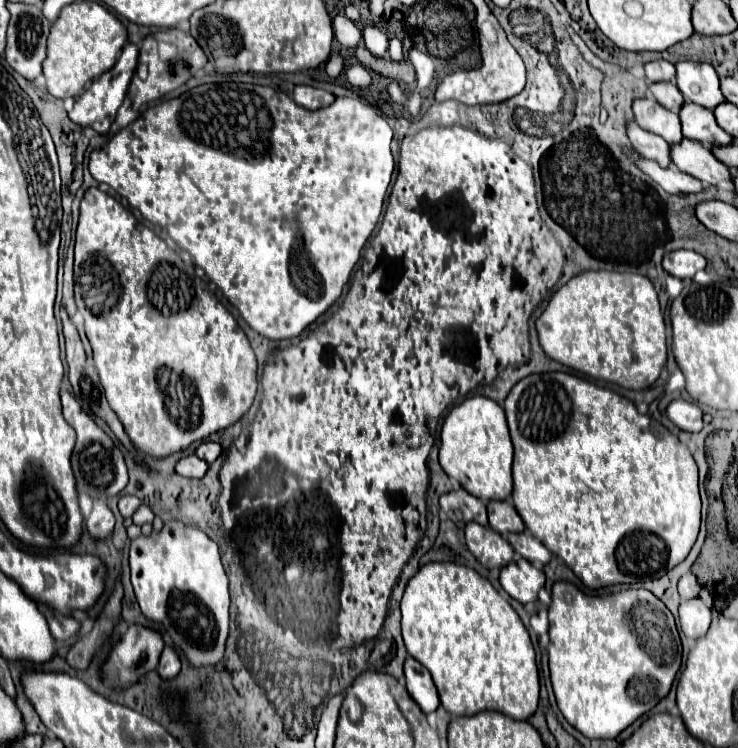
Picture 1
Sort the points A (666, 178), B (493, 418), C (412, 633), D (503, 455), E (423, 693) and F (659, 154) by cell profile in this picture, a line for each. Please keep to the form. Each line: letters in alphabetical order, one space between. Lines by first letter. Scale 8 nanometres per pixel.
A
B D
C
E
F

